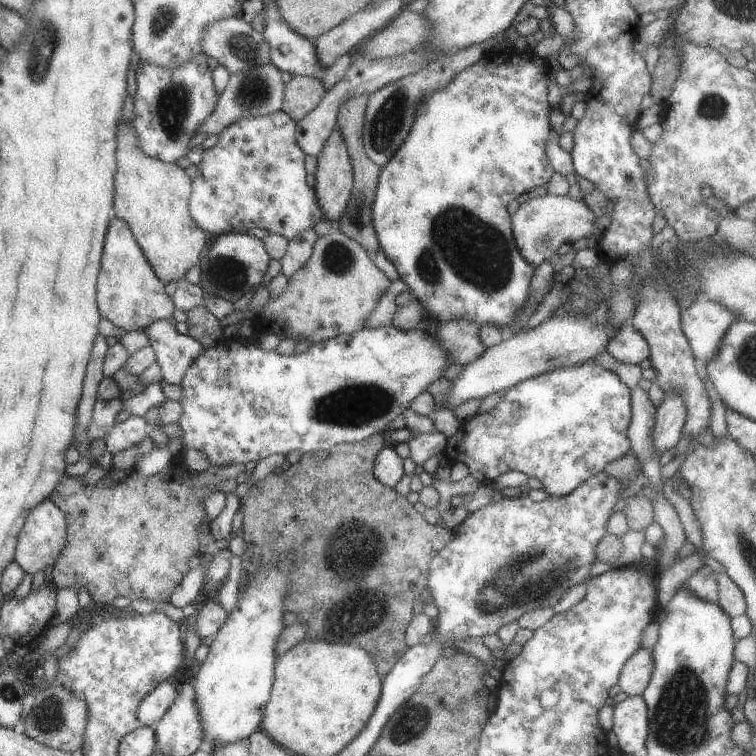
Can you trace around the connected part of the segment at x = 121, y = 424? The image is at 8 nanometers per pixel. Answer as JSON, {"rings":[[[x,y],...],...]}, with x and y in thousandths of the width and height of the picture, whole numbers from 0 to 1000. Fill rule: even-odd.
{"rings":[[[160,550],[135,579],[139,586],[138,597],[149,602],[168,591],[183,589],[197,577],[198,569],[197,561],[193,561],[188,552]]]}

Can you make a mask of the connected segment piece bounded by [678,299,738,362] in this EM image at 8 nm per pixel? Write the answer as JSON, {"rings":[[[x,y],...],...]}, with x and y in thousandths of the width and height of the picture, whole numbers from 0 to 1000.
{"rings":[[[923,396],[899,411],[897,427],[919,475],[937,479],[974,417],[943,398]]]}

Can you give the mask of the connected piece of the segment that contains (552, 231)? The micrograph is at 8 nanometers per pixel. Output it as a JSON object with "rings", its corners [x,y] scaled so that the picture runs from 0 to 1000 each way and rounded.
{"rings":[[[724,255],[688,270],[675,286],[675,303],[689,341],[704,353],[710,353],[718,344],[726,344],[742,323],[755,323],[766,315],[779,313],[790,299],[790,287],[770,263]]]}

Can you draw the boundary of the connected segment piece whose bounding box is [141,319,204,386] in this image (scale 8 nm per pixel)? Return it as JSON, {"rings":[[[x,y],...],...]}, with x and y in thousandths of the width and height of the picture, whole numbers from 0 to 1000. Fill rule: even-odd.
{"rings":[[[228,422],[206,423],[187,439],[206,467],[213,504],[222,509],[234,511],[250,480],[270,462],[257,447],[231,439]]]}

